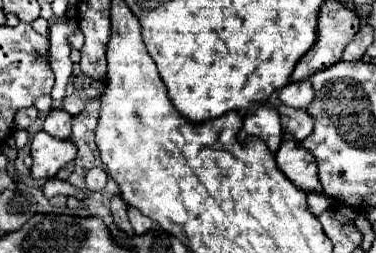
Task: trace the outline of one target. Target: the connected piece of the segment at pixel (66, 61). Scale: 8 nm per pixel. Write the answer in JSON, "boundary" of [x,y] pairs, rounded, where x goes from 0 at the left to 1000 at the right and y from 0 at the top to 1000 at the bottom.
{"boundary":[[[194,75],[141,83],[130,99],[130,249],[146,281],[146,336],[136,360],[136,383],[146,391],[141,431],[162,431],[184,304],[194,296],[194,241],[184,225],[184,209],[189,209],[184,138],[194,138],[205,123],[210,123],[210,99]]]}

